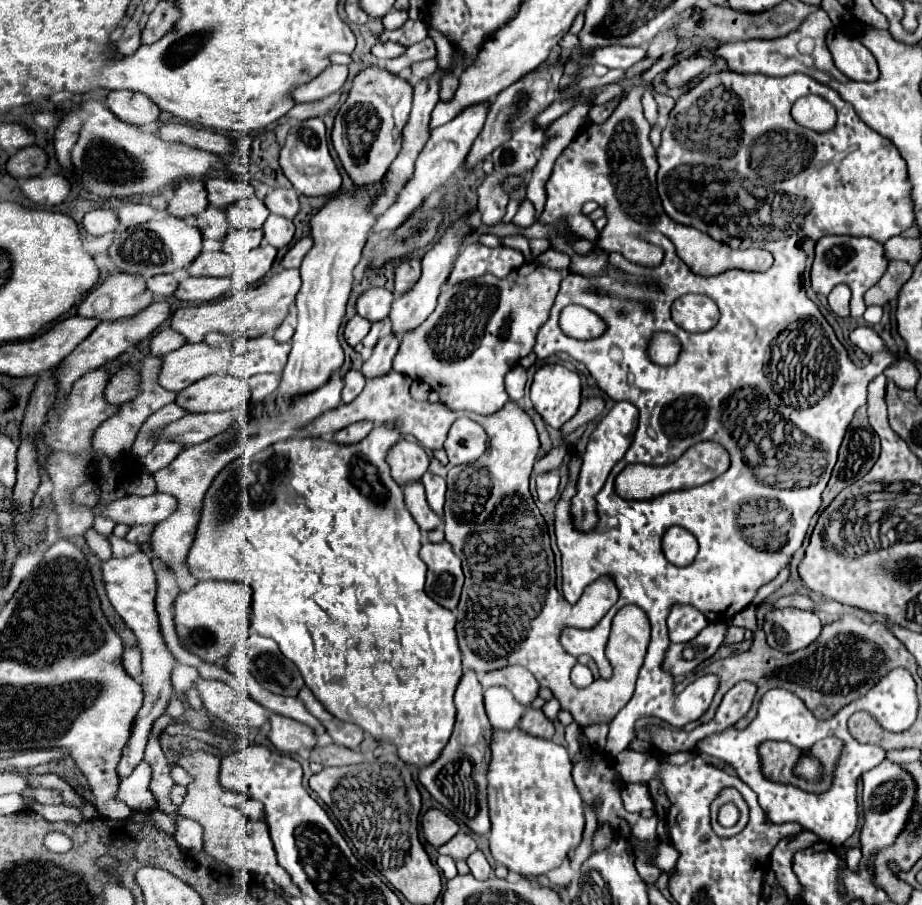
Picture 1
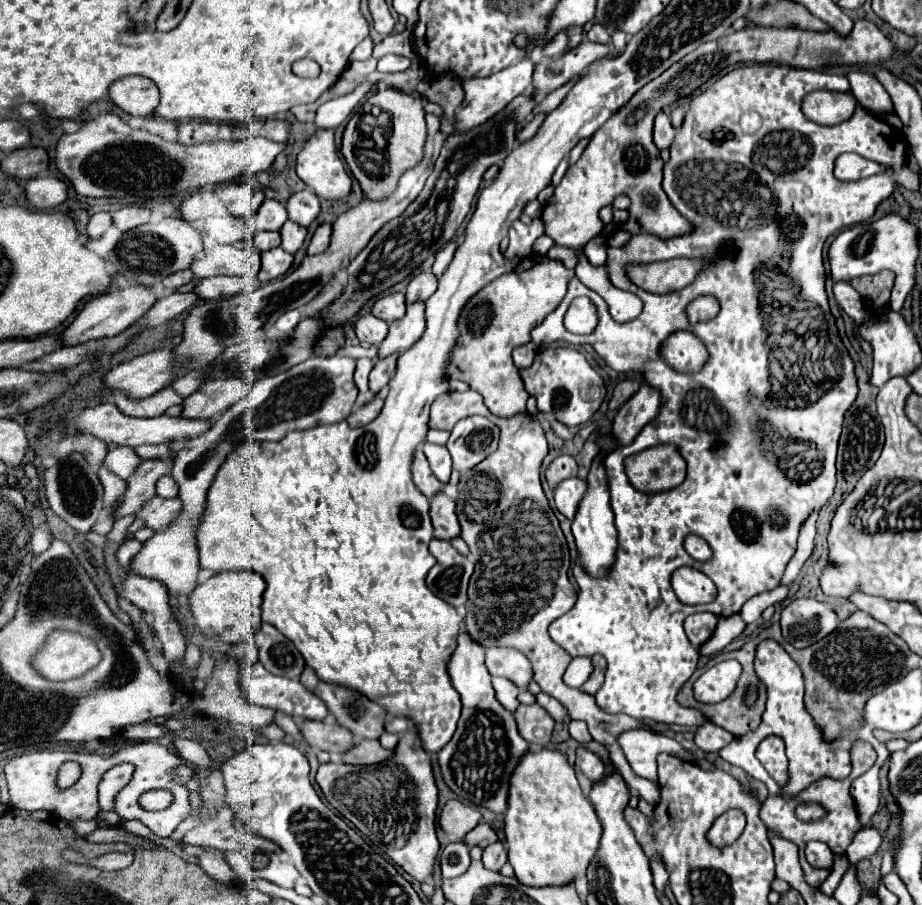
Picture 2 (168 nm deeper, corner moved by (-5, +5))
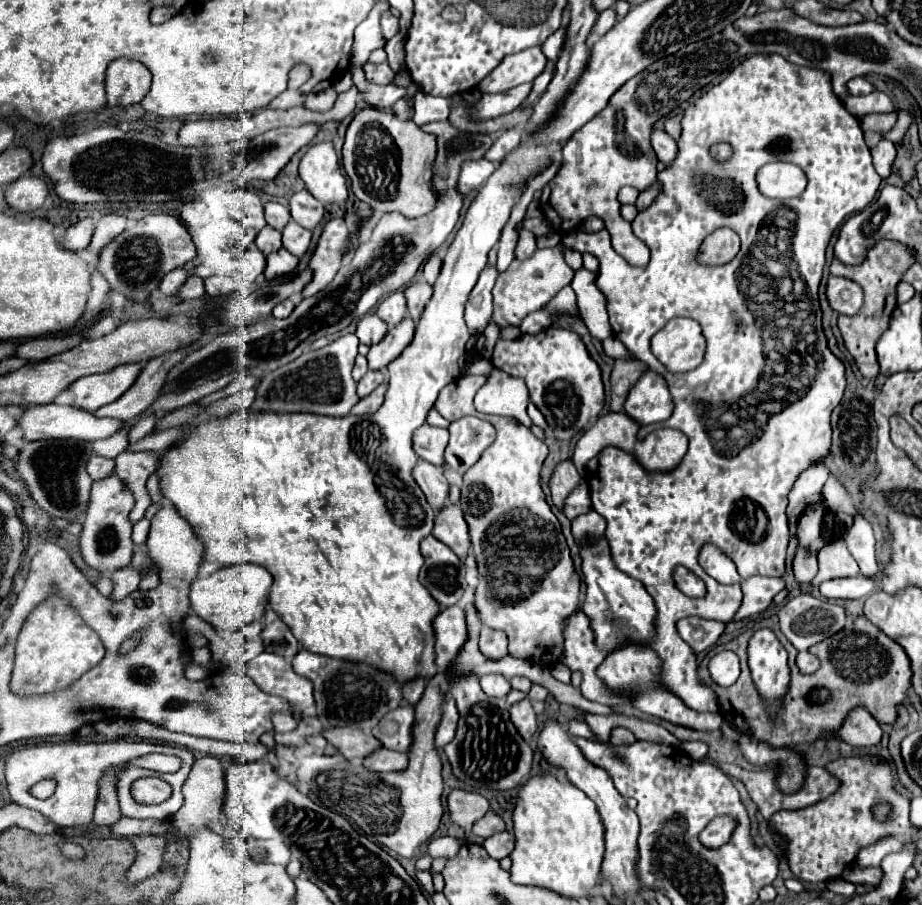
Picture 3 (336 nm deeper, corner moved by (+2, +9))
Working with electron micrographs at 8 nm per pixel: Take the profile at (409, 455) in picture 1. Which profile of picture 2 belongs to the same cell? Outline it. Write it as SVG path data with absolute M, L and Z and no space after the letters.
M416 451L416 461L412 463L412 477L414 477L414 485L426 495L426 497L434 497L436 493L440 493L444 489L444 483L440 483L432 469L428 467L428 459L422 451Z

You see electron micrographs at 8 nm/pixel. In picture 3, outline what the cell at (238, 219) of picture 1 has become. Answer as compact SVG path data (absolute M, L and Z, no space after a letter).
M267 201L263 205L263 213L265 213L265 221L269 227L273 229L283 229L289 221L291 221L291 215L289 215L289 207L277 203L277 201Z

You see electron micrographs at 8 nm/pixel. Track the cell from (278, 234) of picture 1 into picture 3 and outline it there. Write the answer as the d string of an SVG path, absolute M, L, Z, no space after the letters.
M291 221L281 233L283 233L283 247L287 251L291 251L297 257L301 257L307 251L307 247L311 243L311 231L309 229Z

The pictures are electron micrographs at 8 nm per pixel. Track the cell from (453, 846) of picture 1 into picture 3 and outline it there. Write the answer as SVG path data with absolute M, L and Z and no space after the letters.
M489 811L485 817L481 817L481 819L473 825L473 833L479 835L479 837L483 837L483 839L487 839L487 837L491 837L491 835L495 835L495 833L501 833L501 831L505 831L505 823L503 823L501 817L495 815L493 811Z

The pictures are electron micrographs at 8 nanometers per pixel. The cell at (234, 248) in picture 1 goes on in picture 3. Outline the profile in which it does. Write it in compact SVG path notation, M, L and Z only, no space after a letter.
M263 227L263 229L257 233L257 237L255 237L255 247L257 247L261 253L265 253L265 255L269 255L271 251L281 249L281 233L279 233L277 229Z

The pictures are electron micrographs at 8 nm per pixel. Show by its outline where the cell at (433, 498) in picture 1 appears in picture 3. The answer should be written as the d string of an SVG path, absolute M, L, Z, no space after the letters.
M423 425L413 435L413 449L421 459L425 459L433 465L443 465L445 463L443 451L445 451L447 439L449 439L447 429Z

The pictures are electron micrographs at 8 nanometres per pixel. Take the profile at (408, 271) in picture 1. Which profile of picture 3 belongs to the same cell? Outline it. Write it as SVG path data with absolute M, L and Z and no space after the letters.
M417 279L417 281L413 281L413 283L409 283L409 285L405 287L407 309L409 309L409 315L411 315L415 321L419 319L419 315L421 315L425 303L429 301L431 293L433 293L433 291L431 291L431 285L429 285L427 281L423 281L423 279Z

